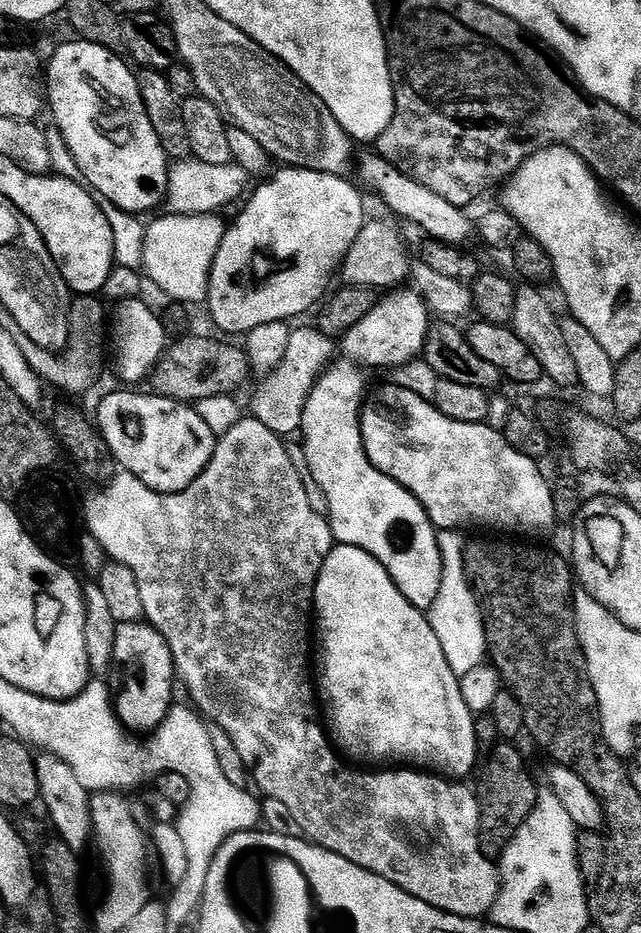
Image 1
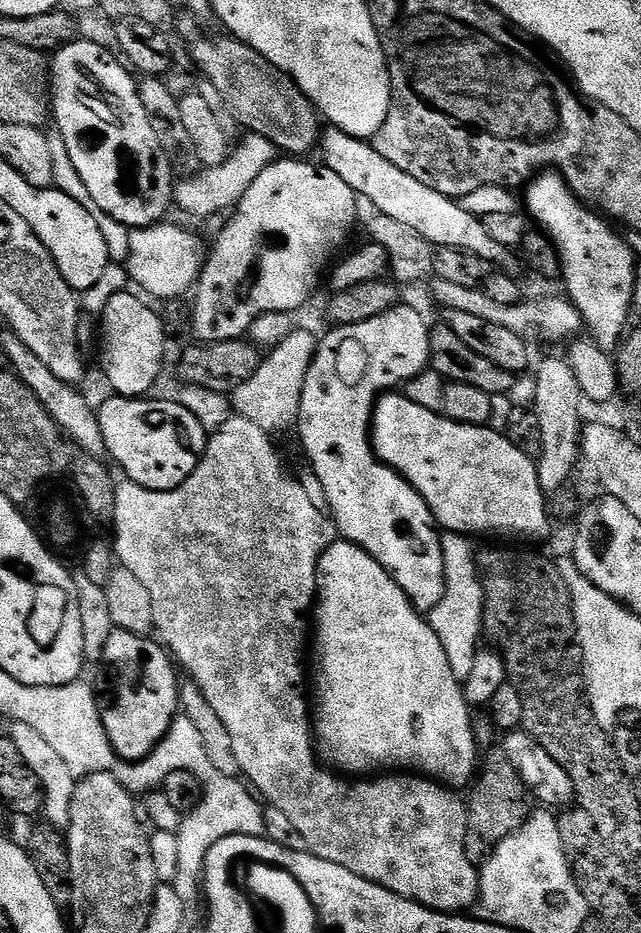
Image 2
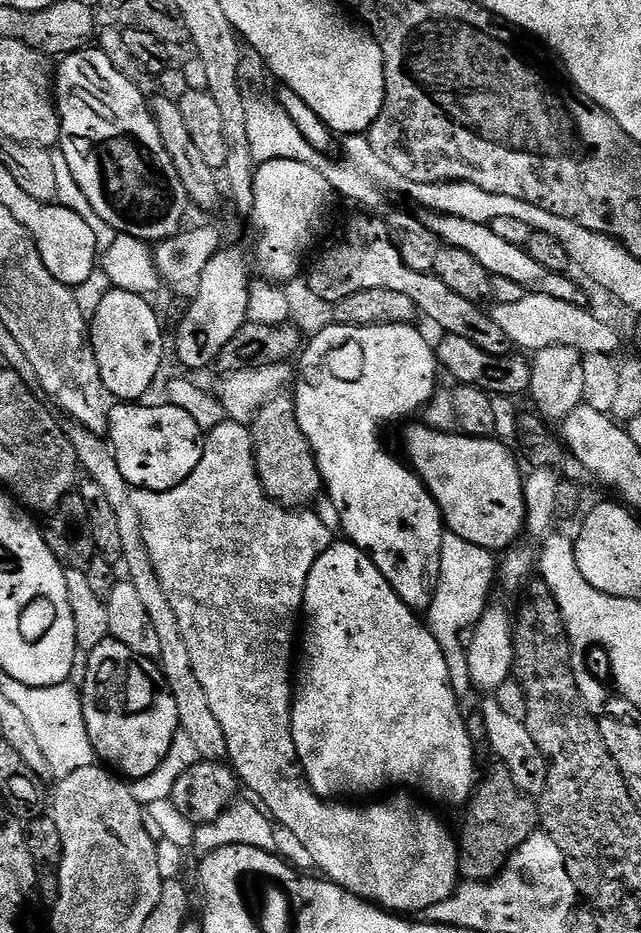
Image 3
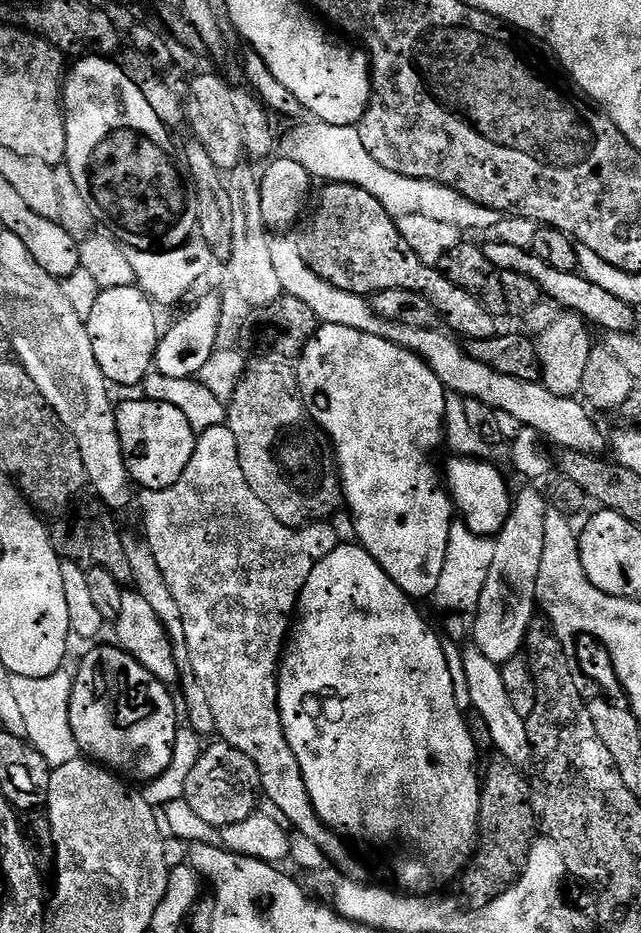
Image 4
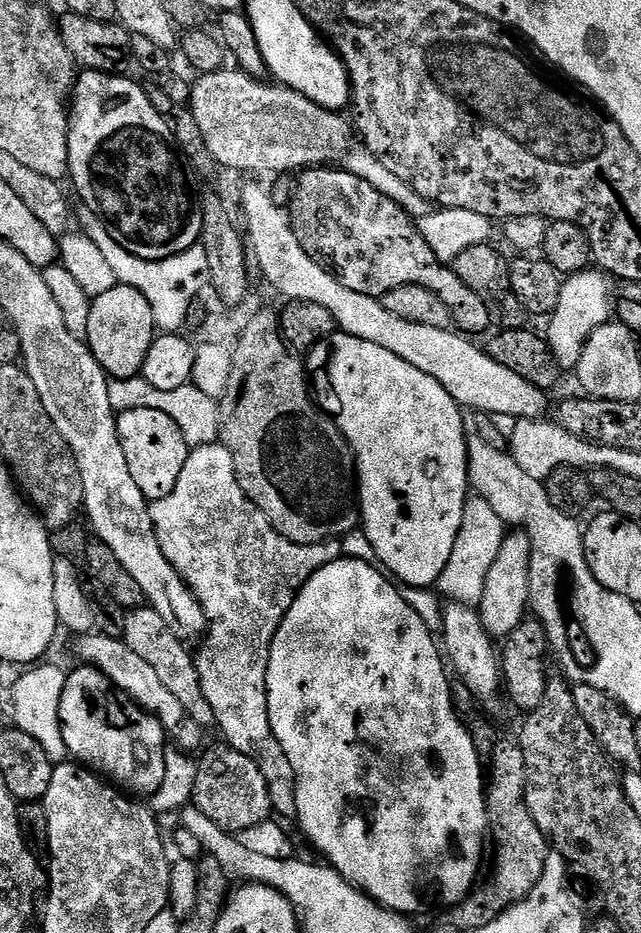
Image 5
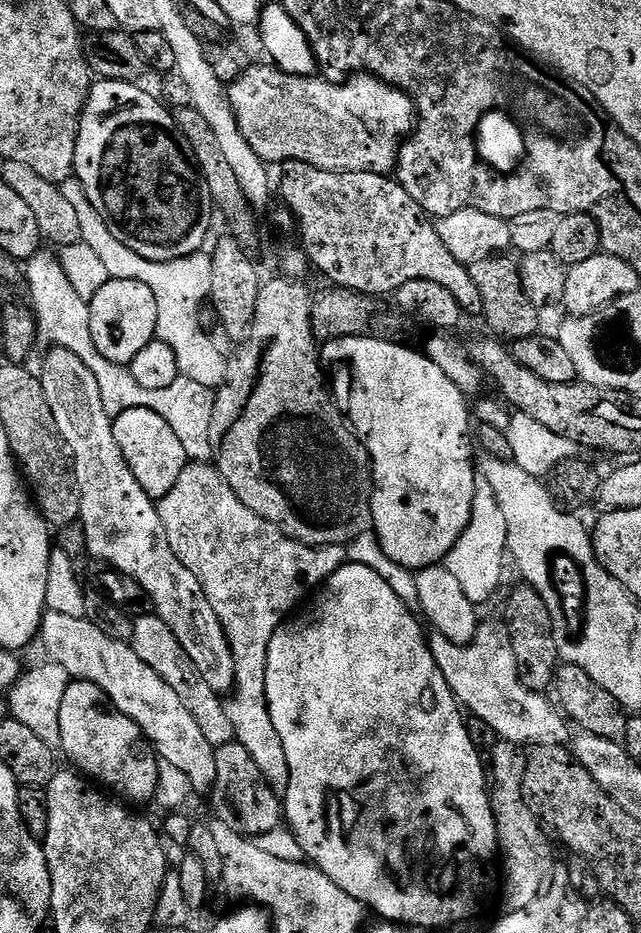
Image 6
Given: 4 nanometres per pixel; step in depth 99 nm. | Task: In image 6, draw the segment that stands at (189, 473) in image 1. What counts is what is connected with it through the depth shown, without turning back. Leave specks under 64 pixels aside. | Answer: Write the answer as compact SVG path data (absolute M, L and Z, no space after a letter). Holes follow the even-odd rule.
M135 408L115 417L112 429L122 458L126 458L134 478L138 478L138 486L142 486L154 502L170 494L174 482L178 482L182 470L190 463L186 450L182 450L182 442L178 442L178 434L170 430L170 422L166 422L162 414L154 414L154 410Z

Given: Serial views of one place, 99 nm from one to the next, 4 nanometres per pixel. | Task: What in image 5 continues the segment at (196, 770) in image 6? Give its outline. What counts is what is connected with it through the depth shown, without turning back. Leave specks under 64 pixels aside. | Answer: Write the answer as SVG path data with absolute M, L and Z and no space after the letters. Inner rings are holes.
M84 634L77 640L80 641L76 644L76 652L84 659L81 661L85 665L102 670L102 674L108 677L128 699L135 700L140 707L158 717L164 731L174 734L174 740L180 743L177 745L181 749L193 750L192 748L199 746L202 729L193 720L185 717L178 698L174 698L174 694L170 694L170 690L166 690L166 686L162 686L158 674L154 674L154 669L144 659L138 658L138 654L134 654L134 650L130 650L130 646L126 646L123 639L115 640L99 634Z

